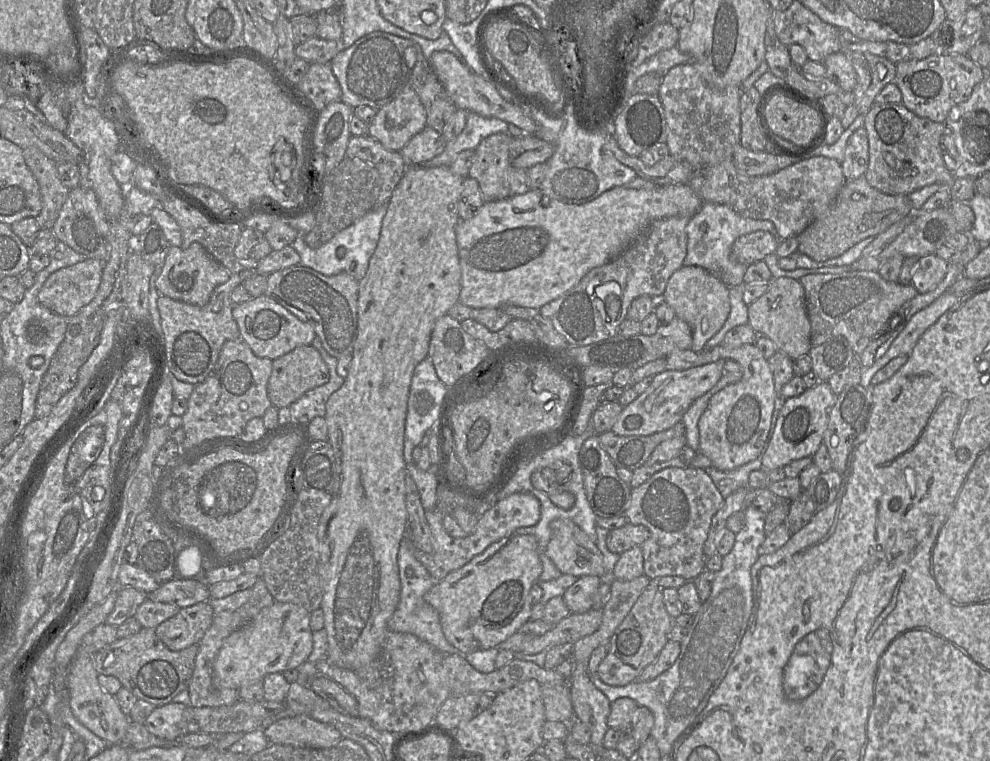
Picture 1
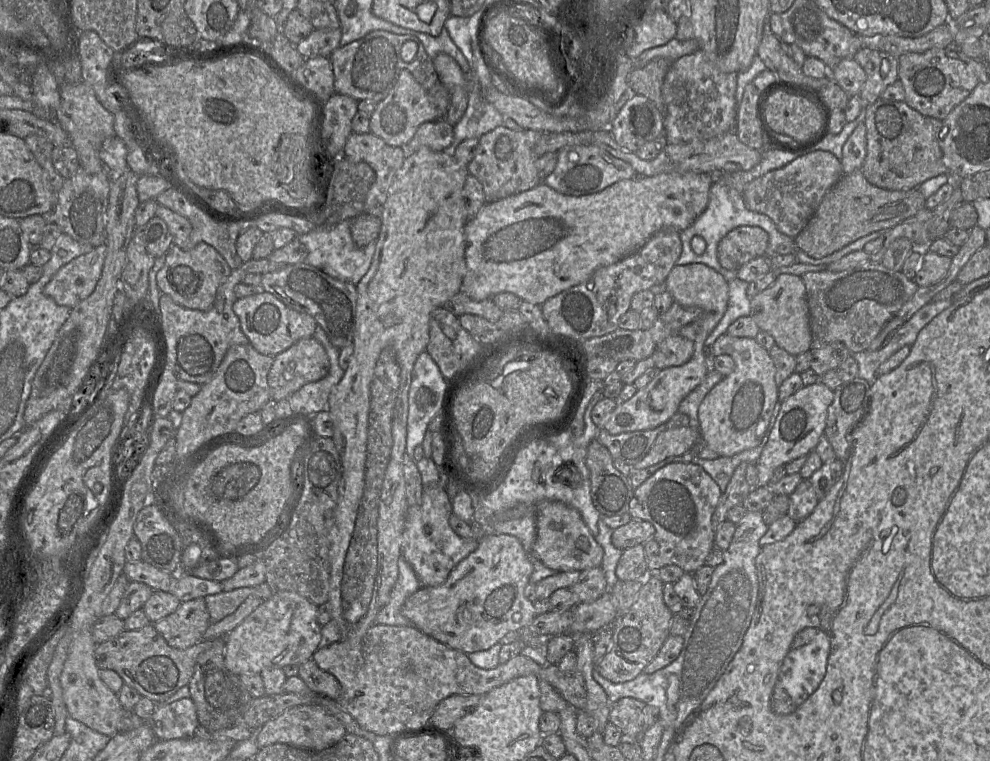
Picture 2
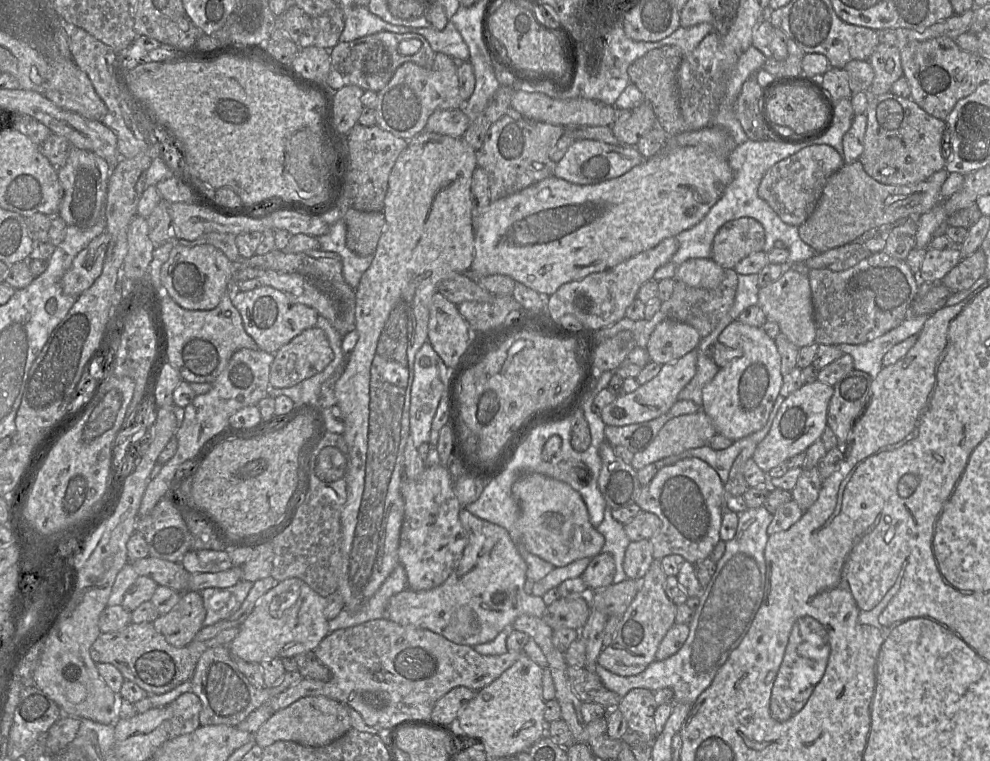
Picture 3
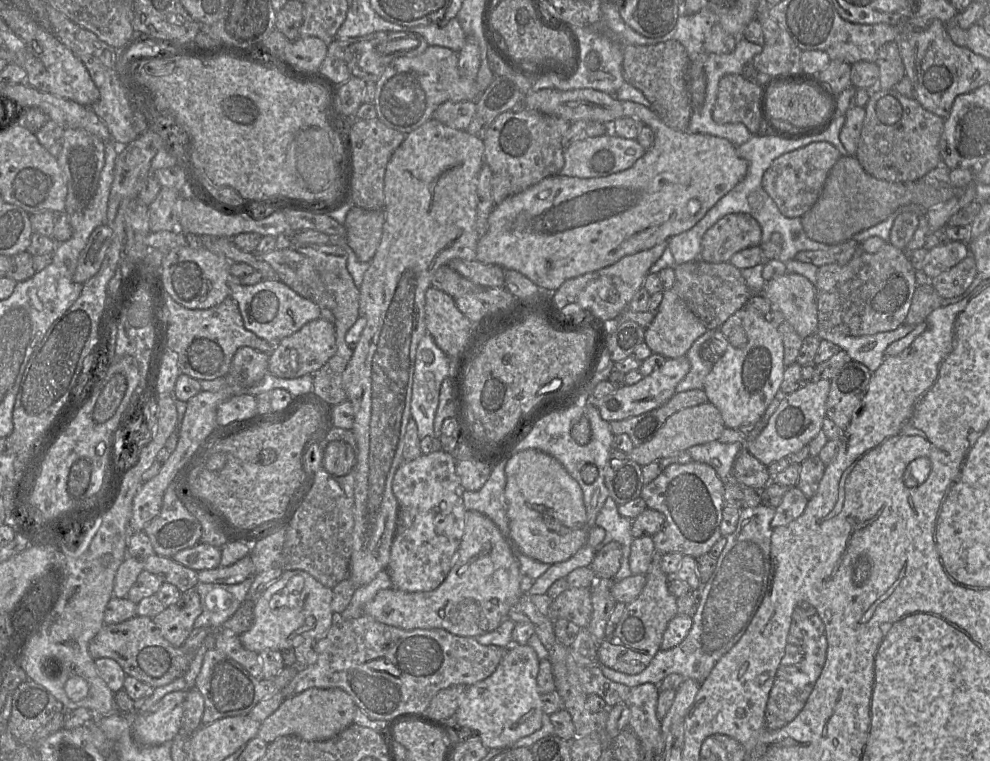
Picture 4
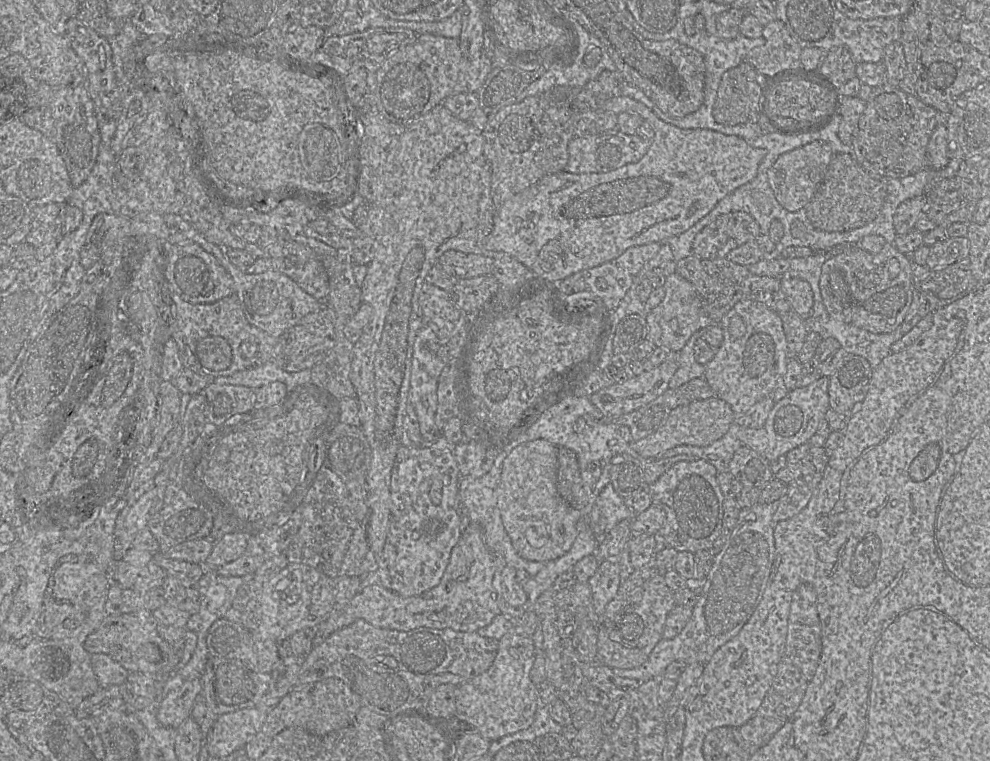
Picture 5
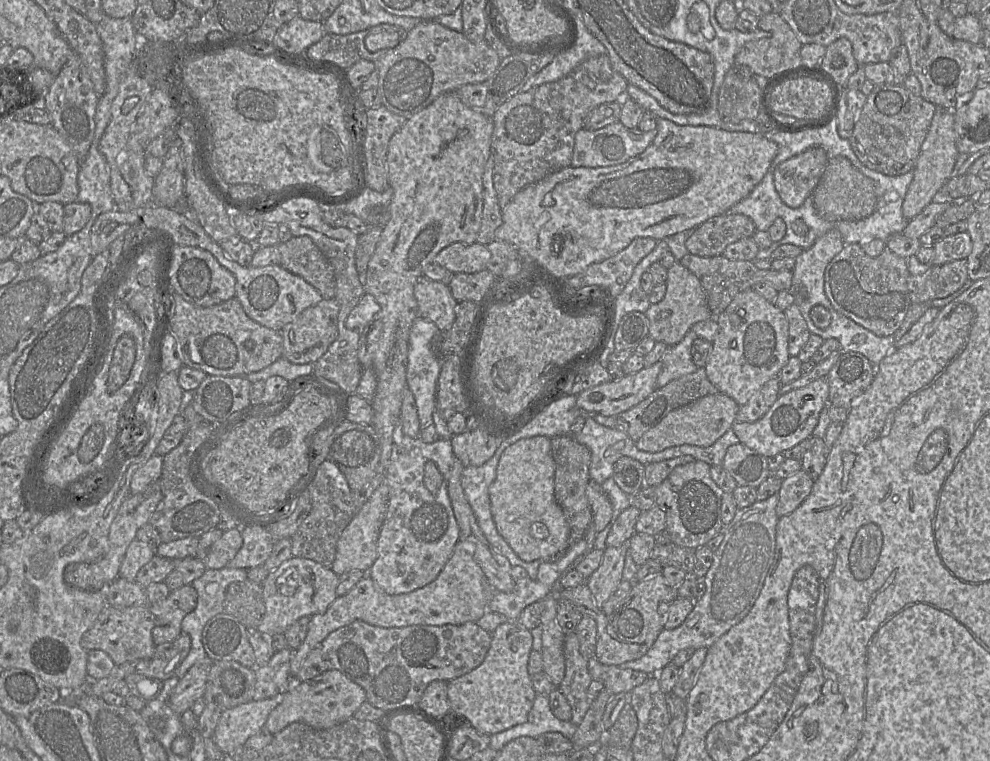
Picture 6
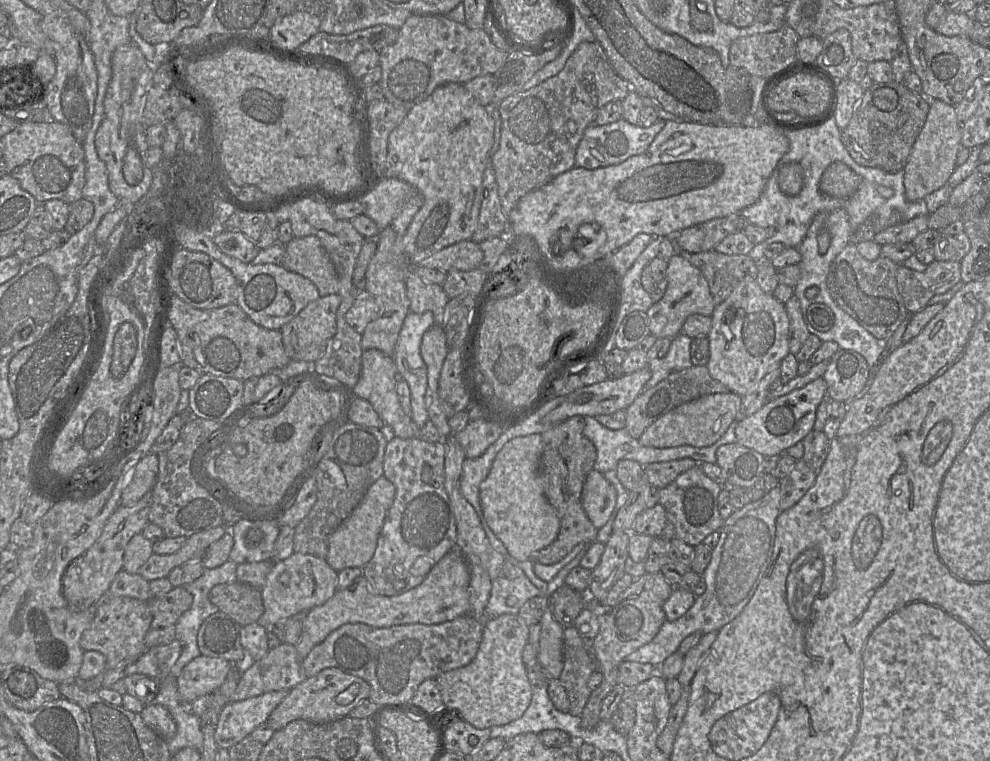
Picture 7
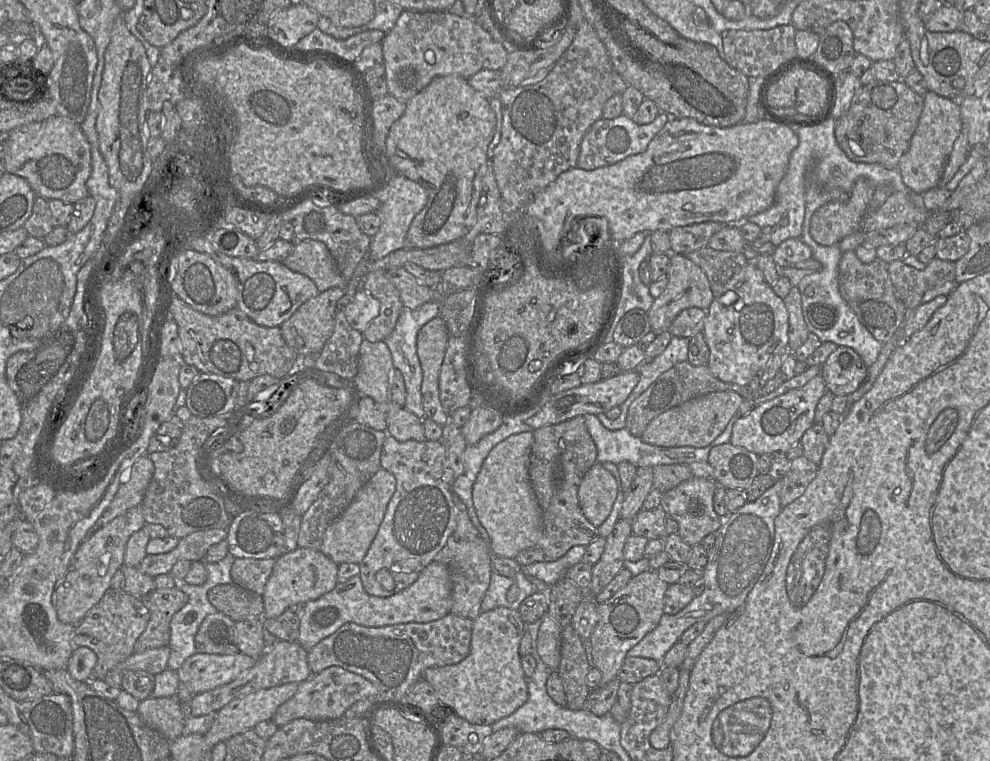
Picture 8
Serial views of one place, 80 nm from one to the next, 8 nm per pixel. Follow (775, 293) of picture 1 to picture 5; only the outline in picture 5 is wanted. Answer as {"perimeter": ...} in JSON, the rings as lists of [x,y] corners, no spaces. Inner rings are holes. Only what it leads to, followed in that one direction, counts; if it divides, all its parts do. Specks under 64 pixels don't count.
{"perimeter":[[[780,277],[780,292],[789,301],[792,310],[806,320],[812,315],[813,292],[810,284],[800,278]]]}

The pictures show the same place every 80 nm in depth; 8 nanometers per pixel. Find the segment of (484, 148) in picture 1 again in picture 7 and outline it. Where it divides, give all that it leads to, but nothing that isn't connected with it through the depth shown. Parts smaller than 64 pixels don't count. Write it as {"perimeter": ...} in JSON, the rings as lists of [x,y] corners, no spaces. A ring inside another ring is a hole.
{"perimeter":[[[594,41],[580,43],[557,75],[529,90],[505,98],[499,105],[502,121],[500,145],[492,156],[498,195],[505,215],[509,216],[528,192],[572,169],[575,166],[578,144],[585,129],[594,123],[599,109],[613,100],[622,101],[631,90],[629,83],[620,78],[611,67],[600,43]]]}

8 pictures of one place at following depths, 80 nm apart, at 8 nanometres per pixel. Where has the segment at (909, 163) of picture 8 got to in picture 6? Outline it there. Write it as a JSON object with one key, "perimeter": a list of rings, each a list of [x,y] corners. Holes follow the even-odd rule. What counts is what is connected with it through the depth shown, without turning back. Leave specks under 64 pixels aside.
{"perimeter":[[[937,108],[913,169],[913,180],[907,189],[902,204],[902,214],[906,220],[912,220],[930,204],[933,197],[941,191],[946,182],[953,175],[953,167],[958,155],[959,152],[955,142],[953,110]]]}

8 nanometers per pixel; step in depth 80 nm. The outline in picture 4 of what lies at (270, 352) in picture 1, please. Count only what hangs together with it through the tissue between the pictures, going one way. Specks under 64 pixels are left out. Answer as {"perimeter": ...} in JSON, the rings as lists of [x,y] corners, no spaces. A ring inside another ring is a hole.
{"perimeter":[[[229,275],[229,286],[230,297],[238,305],[245,328],[274,346],[283,338],[300,330],[308,322],[320,318],[321,308],[316,303],[302,297],[280,280],[263,279],[255,285],[242,285],[239,278]]]}

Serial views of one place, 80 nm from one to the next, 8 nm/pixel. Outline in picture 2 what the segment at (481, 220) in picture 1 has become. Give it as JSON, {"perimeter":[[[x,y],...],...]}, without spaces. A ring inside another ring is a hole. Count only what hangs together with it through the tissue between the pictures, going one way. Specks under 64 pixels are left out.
{"perimeter":[[[671,172],[650,177],[636,176],[632,179],[618,181],[601,192],[575,197],[561,194],[542,182],[528,191],[509,196],[493,203],[486,203],[476,217],[465,225],[466,274],[460,291],[476,301],[491,299],[499,293],[509,292],[513,293],[523,301],[542,306],[548,299],[588,280],[597,269],[612,265],[624,257],[636,252],[644,246],[656,232],[667,228],[675,229],[680,232],[688,228],[706,209],[709,202],[709,191],[713,183],[713,177],[709,173]]]}

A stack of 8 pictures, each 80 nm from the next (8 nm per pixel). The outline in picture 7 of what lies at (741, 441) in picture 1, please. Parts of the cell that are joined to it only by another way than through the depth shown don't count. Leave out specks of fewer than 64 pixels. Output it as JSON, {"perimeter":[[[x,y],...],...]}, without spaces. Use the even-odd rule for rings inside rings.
{"perimeter":[[[746,276],[727,299],[716,305],[711,318],[712,327],[707,335],[710,356],[706,366],[712,378],[740,396],[754,391],[762,378],[780,365],[784,357],[790,353],[789,317],[785,305],[774,295],[764,292],[753,276]]]}

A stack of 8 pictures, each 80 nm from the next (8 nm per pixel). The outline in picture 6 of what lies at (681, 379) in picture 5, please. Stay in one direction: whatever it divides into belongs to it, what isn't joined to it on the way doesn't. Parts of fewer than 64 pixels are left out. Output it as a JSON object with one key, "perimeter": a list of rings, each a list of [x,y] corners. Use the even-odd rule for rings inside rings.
{"perimeter":[[[690,330],[684,338],[674,345],[669,345],[661,360],[663,367],[657,377],[657,387],[686,374],[695,372],[699,367],[693,362],[691,348],[697,334]]]}

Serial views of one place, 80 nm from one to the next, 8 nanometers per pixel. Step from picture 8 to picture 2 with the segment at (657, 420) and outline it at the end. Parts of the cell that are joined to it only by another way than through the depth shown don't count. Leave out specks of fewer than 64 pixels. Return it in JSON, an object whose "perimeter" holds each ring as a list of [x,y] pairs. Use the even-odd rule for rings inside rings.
{"perimeter":[[[681,426],[661,432],[648,454],[631,466],[631,475],[671,456],[679,456],[692,449],[698,442],[700,432],[691,426]]]}

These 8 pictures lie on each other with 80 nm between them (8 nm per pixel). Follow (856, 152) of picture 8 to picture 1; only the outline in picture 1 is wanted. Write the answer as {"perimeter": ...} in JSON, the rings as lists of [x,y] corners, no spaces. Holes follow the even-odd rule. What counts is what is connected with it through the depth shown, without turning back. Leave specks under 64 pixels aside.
{"perimeter":[[[874,103],[864,116],[864,127],[869,143],[869,164],[864,176],[872,187],[889,195],[910,195],[934,183],[940,184],[941,189],[951,189],[955,177],[946,167],[941,151],[945,122],[919,117],[902,103]]]}

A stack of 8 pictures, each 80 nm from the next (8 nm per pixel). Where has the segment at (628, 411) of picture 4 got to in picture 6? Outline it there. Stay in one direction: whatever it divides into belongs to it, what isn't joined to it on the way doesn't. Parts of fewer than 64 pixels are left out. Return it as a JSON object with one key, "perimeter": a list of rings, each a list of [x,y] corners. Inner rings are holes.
{"perimeter":[[[658,361],[618,381],[586,389],[576,396],[576,404],[587,412],[617,416],[636,406],[658,388],[657,377],[662,367],[662,361]]]}

